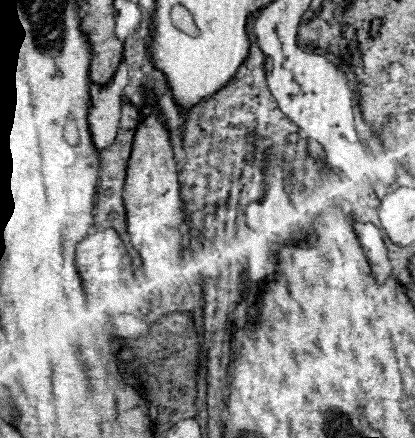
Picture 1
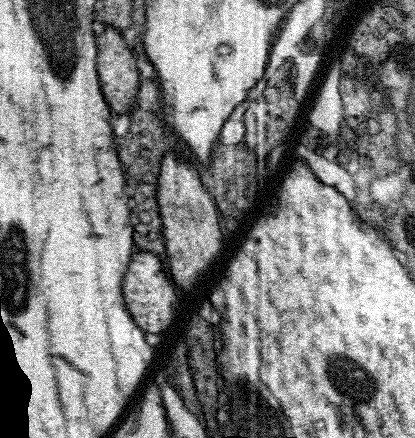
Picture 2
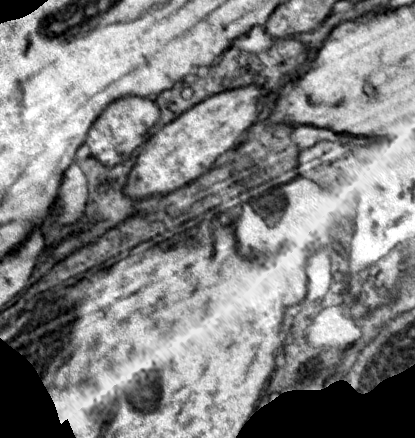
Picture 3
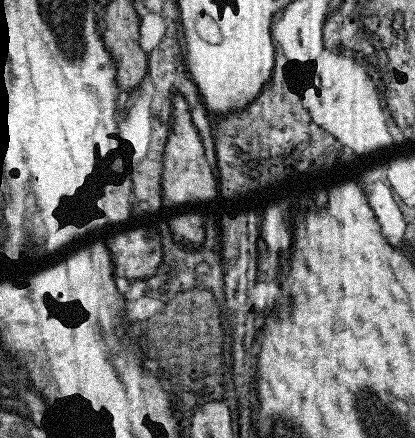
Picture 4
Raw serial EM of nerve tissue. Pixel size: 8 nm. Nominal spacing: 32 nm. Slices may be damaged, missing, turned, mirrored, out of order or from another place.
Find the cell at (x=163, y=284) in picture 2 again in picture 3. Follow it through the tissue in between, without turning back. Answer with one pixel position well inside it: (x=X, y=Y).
(x=120, y=128)

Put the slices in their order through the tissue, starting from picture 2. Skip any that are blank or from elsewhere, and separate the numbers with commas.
2, 3, 1, 4

